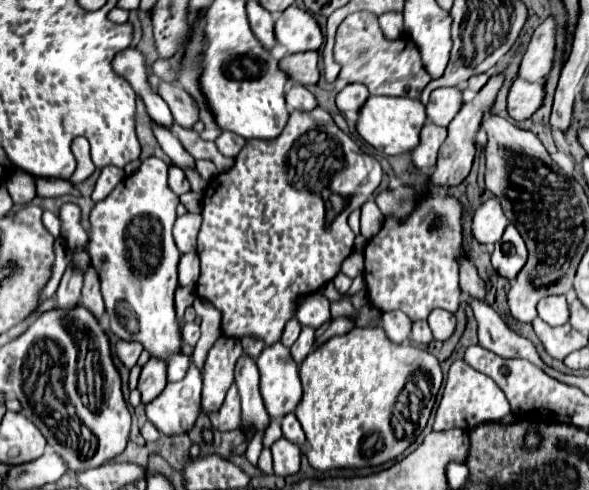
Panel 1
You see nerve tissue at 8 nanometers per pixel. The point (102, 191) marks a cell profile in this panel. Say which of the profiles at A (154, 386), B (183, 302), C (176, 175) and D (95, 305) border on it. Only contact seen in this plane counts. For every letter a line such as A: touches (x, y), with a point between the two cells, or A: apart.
A: touches (164, 364)
B: touches (174, 304)
C: touches (168, 185)
D: touches (99, 284)

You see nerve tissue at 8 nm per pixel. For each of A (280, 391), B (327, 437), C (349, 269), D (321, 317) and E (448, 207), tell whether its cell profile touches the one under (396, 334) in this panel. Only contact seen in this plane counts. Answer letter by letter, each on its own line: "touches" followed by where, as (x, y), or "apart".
A: apart
B: touches (387, 336)
C: apart
D: apart
E: touches (399, 311)

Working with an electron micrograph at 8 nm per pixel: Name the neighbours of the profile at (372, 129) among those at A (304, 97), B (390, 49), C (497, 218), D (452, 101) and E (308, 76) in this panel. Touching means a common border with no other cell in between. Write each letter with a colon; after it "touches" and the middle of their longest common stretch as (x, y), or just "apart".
A: apart
B: touches (394, 96)
C: apart
D: touches (425, 113)
E: apart

